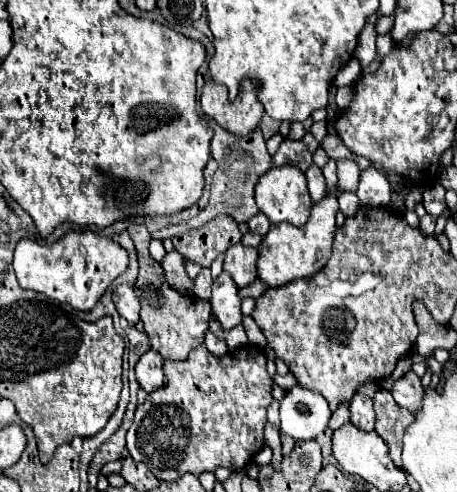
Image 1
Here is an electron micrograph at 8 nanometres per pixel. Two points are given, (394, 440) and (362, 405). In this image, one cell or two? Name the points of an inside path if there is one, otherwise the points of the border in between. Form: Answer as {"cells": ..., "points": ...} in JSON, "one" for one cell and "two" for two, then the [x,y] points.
{"cells":"two","points":[[372,398],[374,403],[374,410],[376,413],[374,430]]}

